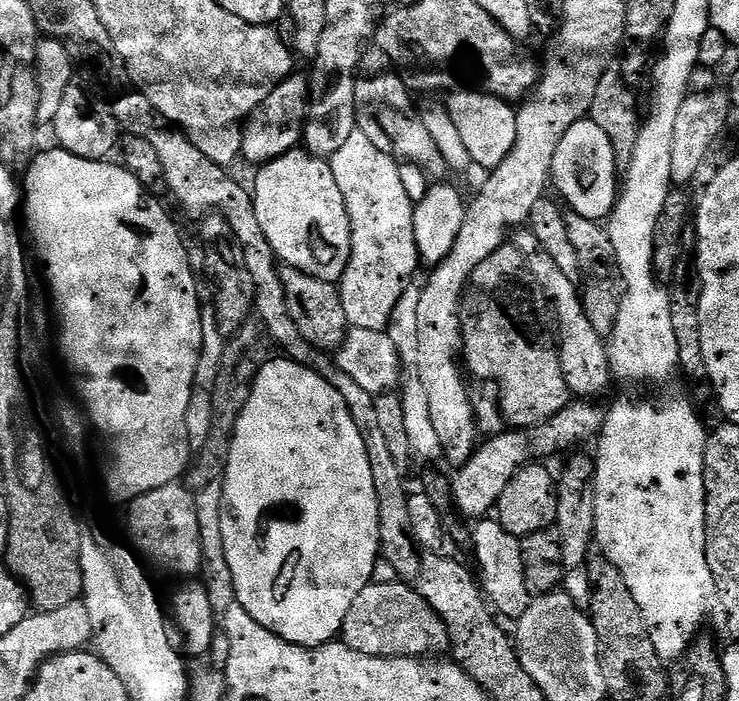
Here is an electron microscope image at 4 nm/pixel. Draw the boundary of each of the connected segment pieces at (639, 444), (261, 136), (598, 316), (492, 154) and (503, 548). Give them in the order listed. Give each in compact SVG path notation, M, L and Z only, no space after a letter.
M668 396L665 400L644 400L639 404L636 400L620 400L613 406L612 412L610 411L604 417L604 429L601 430L598 437L598 443L595 445L596 452L594 451L594 463L596 465L596 479L594 481L596 485L596 539L595 543L598 545L599 551L610 562L614 562L614 566L618 566L618 570L622 574L622 578L626 578L626 586L630 586L630 594L634 594L634 602L638 602L638 606L642 610L642 618L646 622L648 627L648 633L650 634L650 642L654 642L654 650L658 650L661 660L665 662L671 662L671 660L679 661L683 657L684 653L692 647L694 641L701 635L702 629L700 627L704 624L704 619L711 614L712 611L717 611L718 608L718 593L716 591L716 583L714 582L714 574L710 570L708 565L708 559L706 558L706 486L704 485L704 451L708 445L709 433L704 432L704 424L696 417L696 412L692 409L692 404L688 400L683 400L680 396Z
M293 74L278 86L274 86L274 90L254 109L244 125L244 137L240 147L243 159L248 159L255 166L263 166L271 160L282 158L282 154L297 151L304 138L309 107L310 80L307 75Z
M571 210L565 211L566 232L570 234L570 242L574 250L578 250L578 266L582 266L582 295L586 318L594 325L594 330L605 338L611 337L618 322L618 310L622 306L625 282L618 262L618 254L614 254L614 242L610 242L607 227L599 220L582 218L582 214Z
M482 90L455 91L447 97L446 107L454 126L461 132L464 148L470 150L473 163L488 172L500 167L514 148L514 142L517 141L515 107Z
M495 518L481 519L470 532L470 546L476 550L474 568L478 573L480 587L491 607L509 622L520 620L534 599L530 590L526 590L526 570L522 566L520 542L521 537L510 534Z

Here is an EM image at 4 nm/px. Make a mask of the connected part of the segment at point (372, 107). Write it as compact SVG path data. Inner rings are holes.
M372 46L365 51L364 56L360 59L359 75L362 77L356 82L356 127L382 154L392 157L397 162L405 164L417 164L424 172L432 178L444 178L449 175L450 169L448 163L442 158L438 146L434 146L434 138L426 131L426 122L422 122L420 117L420 108L415 104L413 93L404 84L404 79L400 73L392 67L390 58L380 48Z

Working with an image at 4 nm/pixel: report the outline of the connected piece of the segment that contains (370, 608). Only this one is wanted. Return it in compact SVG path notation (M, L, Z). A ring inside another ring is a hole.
M399 582L368 584L358 598L354 598L354 606L350 606L350 614L346 614L342 642L350 650L358 654L371 656L414 656L427 657L429 654L444 654L450 648L450 639L442 618L410 586Z

